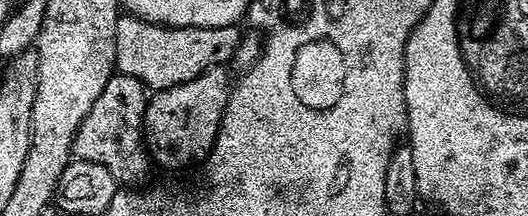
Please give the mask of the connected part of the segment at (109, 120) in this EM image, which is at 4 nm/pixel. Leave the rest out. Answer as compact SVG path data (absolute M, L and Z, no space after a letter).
M113 74L106 82L106 90L98 94L90 114L76 131L72 140L72 154L75 159L98 162L114 174L121 185L136 186L148 172L150 157L144 143L144 112L148 109L149 93L138 78Z

